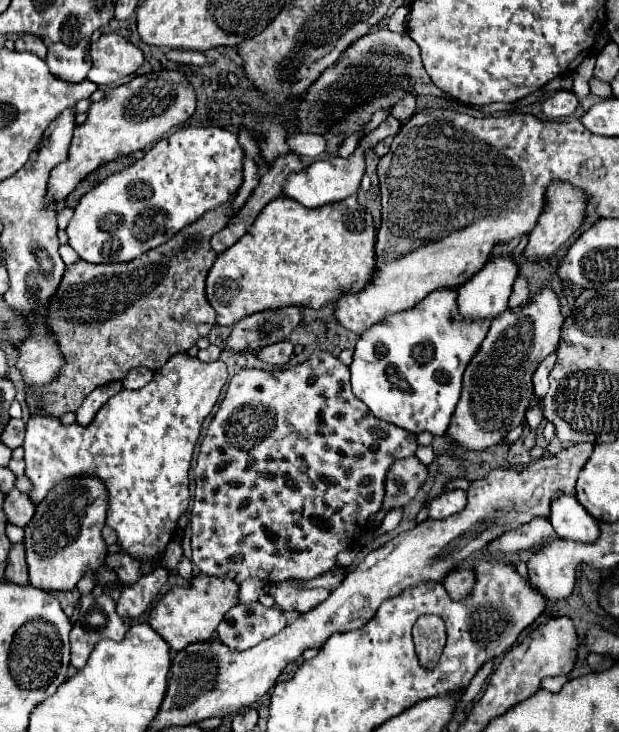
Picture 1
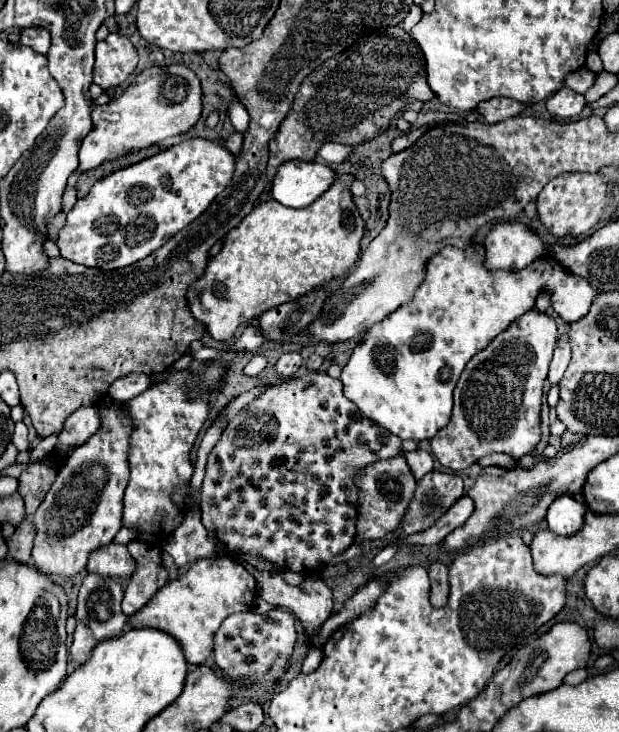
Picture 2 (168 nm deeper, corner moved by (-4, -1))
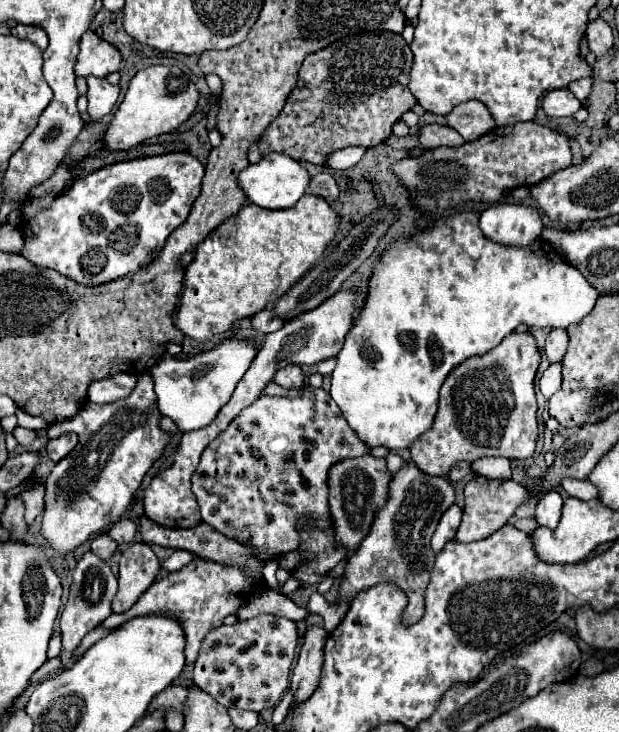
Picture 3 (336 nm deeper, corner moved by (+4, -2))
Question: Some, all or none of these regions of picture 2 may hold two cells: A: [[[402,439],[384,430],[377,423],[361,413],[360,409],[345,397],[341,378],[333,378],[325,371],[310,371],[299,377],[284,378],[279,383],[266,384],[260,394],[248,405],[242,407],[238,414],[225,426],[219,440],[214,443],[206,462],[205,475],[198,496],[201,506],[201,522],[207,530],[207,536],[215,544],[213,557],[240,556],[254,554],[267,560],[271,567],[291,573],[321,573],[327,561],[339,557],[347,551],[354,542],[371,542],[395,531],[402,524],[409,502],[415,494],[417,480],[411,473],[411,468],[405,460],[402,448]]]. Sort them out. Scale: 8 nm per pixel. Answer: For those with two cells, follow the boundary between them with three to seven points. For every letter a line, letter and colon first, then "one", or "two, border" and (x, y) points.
A: two, border (403, 454), (399, 453), (371, 462), (354, 479), (355, 485), (358, 488), (355, 541)

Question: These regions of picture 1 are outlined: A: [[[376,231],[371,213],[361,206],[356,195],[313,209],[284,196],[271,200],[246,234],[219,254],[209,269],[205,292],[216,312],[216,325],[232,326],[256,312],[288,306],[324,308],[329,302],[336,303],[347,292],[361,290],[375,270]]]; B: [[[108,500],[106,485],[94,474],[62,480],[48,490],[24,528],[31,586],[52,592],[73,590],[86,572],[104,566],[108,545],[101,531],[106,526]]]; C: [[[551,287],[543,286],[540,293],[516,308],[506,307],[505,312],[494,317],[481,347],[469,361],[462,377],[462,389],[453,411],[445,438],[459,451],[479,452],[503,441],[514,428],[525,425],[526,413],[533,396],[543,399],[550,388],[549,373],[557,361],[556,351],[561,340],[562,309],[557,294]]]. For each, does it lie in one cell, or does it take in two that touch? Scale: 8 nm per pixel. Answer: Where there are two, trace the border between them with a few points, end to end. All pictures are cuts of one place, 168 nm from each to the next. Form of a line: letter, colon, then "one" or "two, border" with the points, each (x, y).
A: one
B: one
C: two, border (555, 353), (551, 353), (533, 372), (531, 379), (534, 395)

